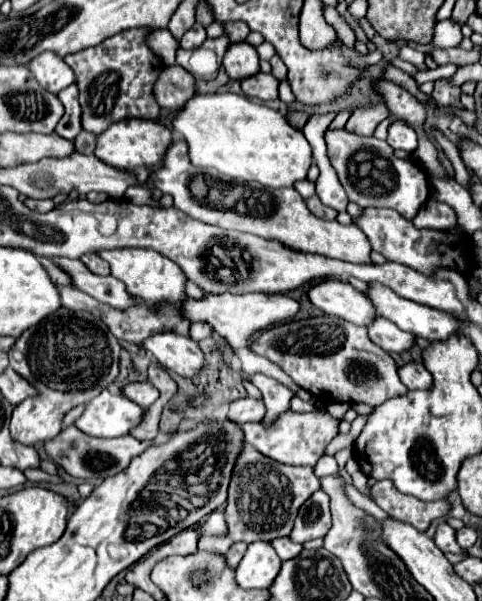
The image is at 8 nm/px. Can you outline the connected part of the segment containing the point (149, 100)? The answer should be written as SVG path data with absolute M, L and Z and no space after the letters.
M153 27L127 29L105 39L95 47L87 47L63 59L75 73L75 83L79 87L79 103L83 107L81 123L85 131L99 135L113 121L119 119L159 117L161 107L155 101L153 85L159 79L159 73L165 65L147 45L147 35L153 31Z

